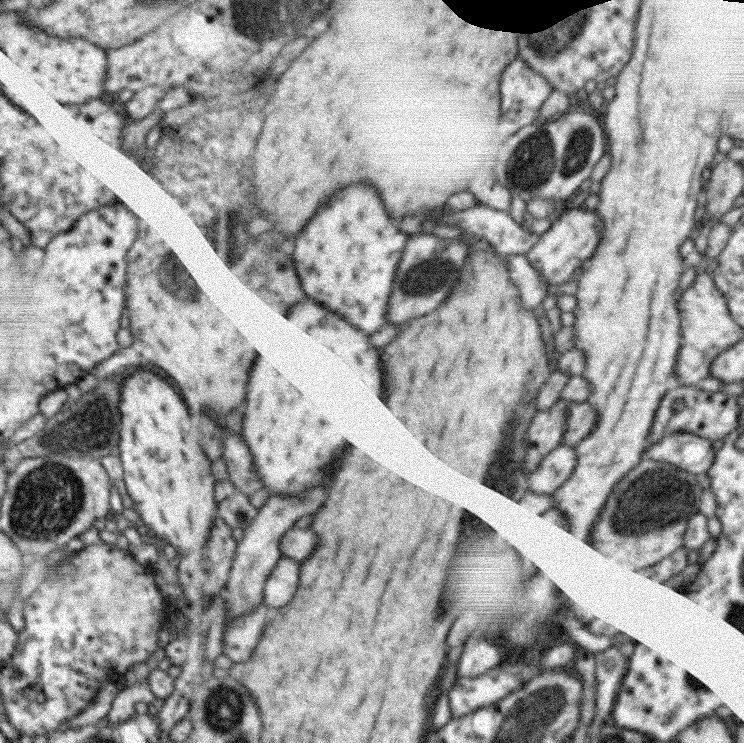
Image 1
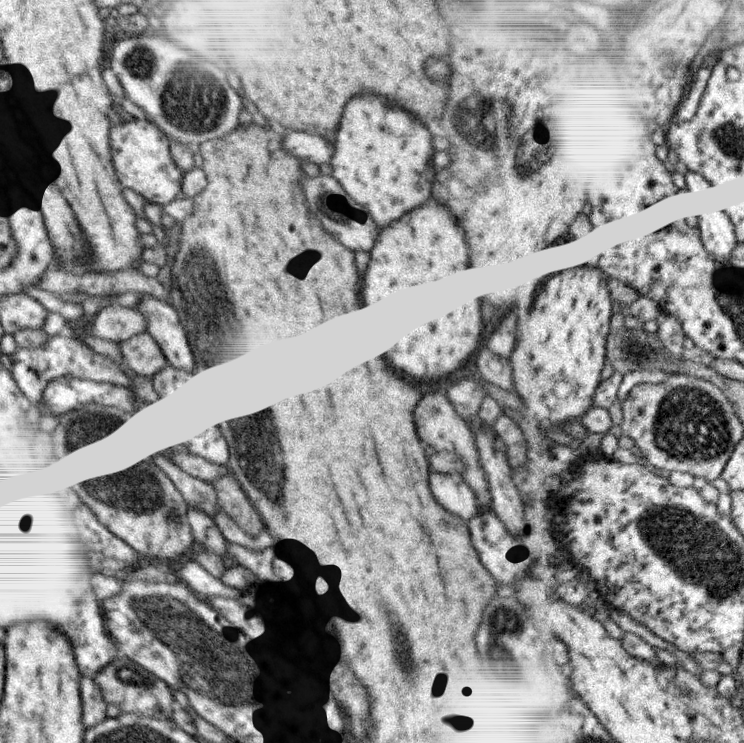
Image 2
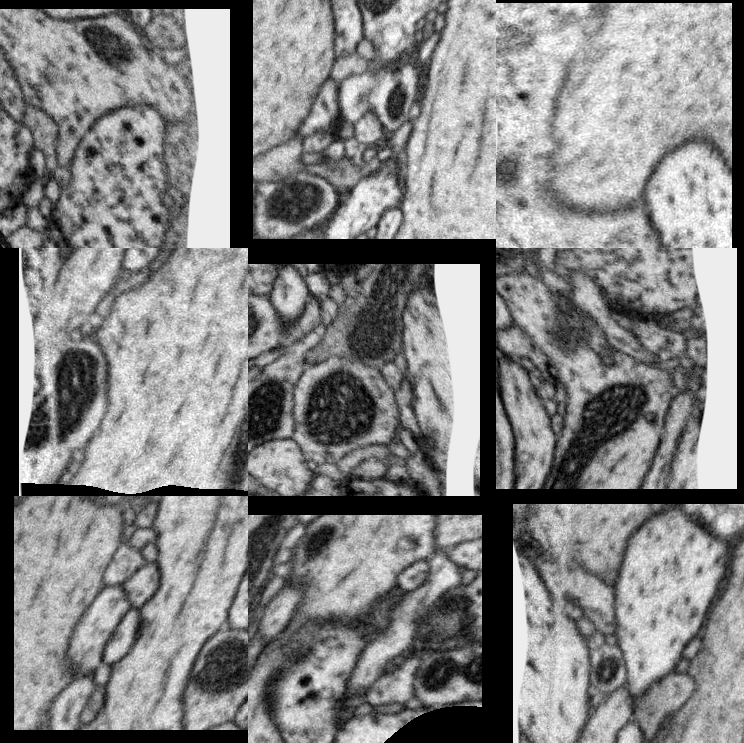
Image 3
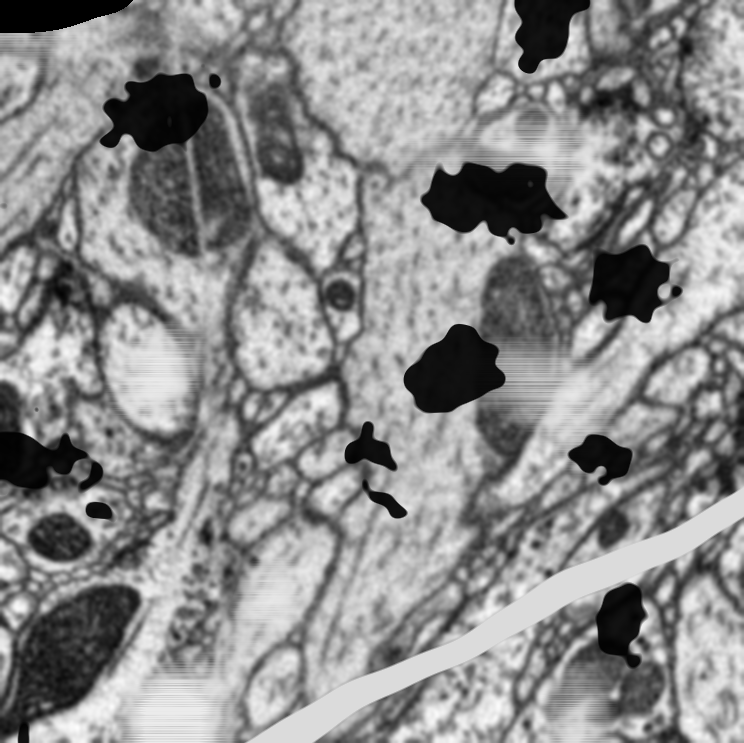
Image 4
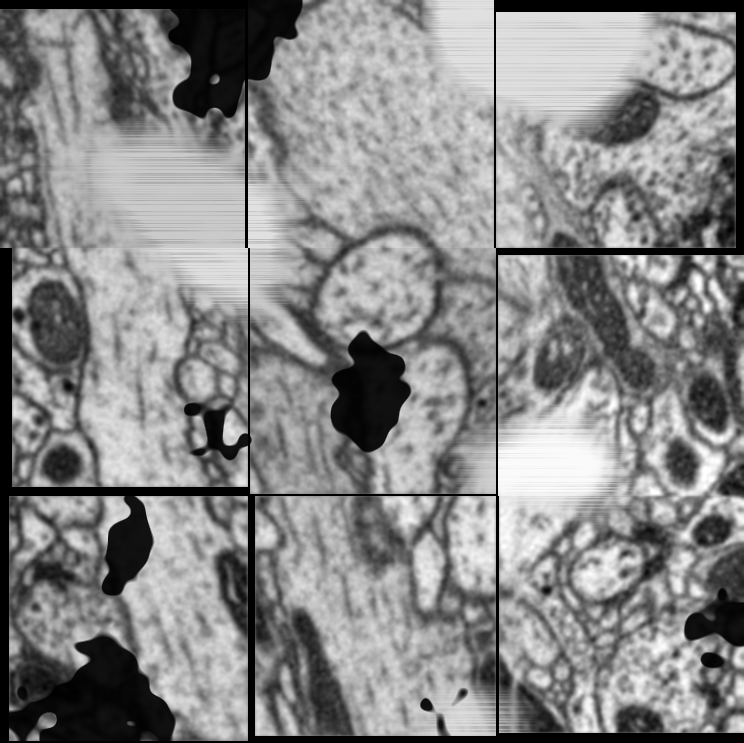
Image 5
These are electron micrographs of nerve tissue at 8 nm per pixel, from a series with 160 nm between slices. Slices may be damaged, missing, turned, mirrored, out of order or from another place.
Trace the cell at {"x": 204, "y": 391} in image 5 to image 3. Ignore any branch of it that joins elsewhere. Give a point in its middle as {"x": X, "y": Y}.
{"x": 143, "y": 585}

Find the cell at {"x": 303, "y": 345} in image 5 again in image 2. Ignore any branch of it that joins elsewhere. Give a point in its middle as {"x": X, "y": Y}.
{"x": 140, "y": 159}

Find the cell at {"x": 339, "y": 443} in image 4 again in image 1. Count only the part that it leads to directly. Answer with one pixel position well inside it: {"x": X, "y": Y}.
{"x": 261, "y": 550}

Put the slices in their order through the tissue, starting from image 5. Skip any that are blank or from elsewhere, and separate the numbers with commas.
5, 3, 1, 2, 4

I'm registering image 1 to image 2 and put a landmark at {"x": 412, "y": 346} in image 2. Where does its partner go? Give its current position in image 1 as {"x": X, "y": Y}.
{"x": 306, "y": 426}

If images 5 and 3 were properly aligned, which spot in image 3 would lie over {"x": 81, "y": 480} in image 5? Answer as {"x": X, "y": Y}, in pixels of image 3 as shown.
{"x": 218, "y": 681}

